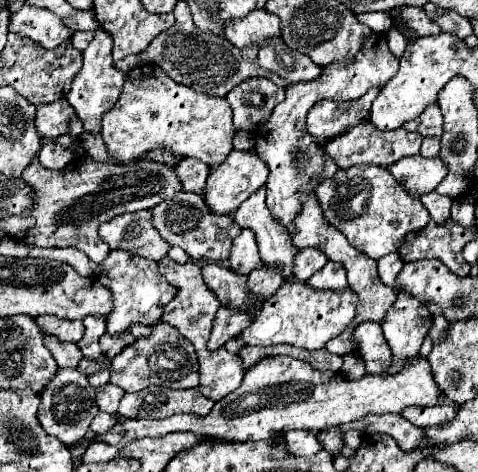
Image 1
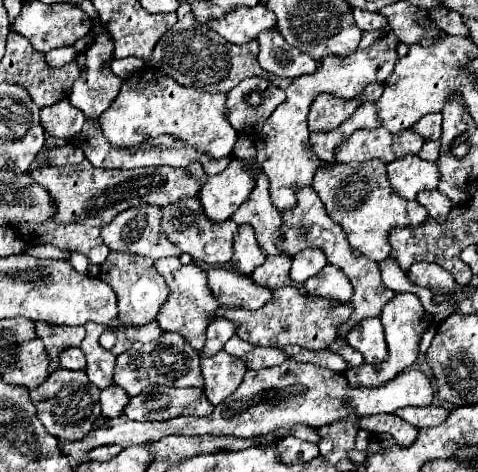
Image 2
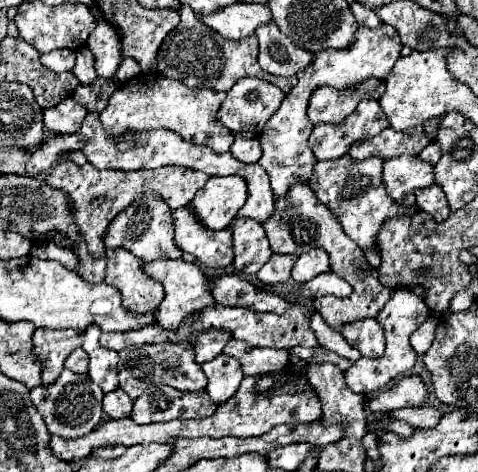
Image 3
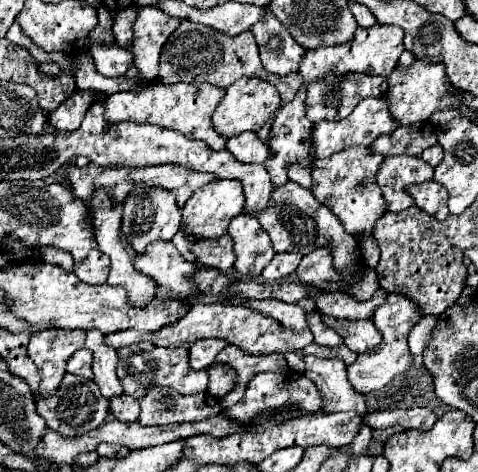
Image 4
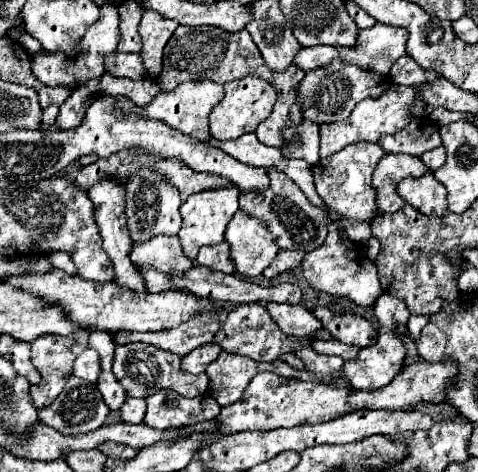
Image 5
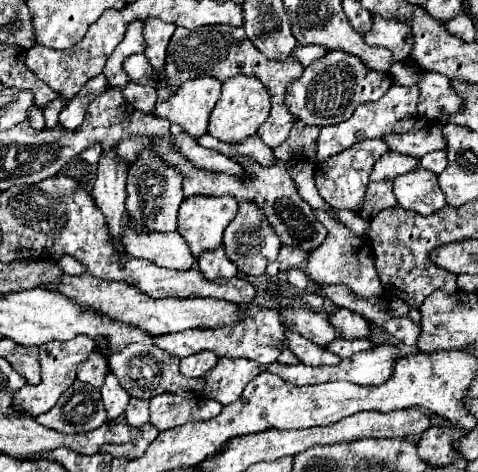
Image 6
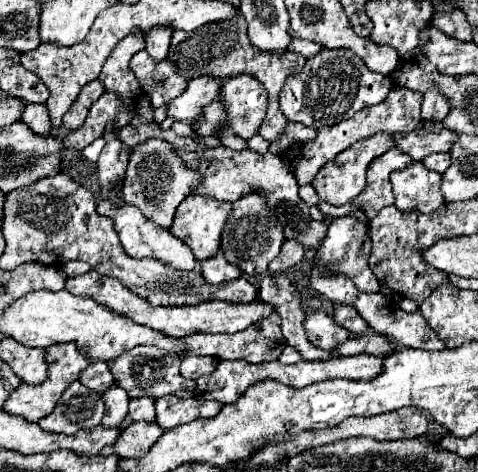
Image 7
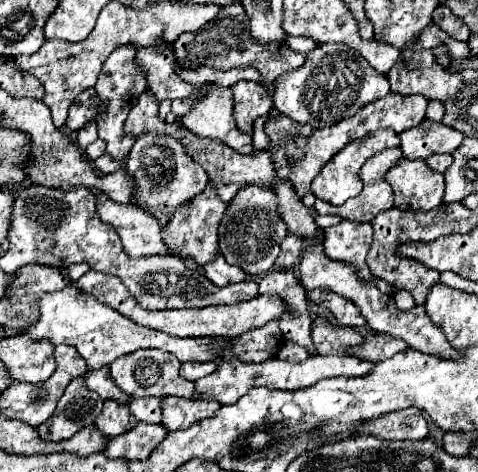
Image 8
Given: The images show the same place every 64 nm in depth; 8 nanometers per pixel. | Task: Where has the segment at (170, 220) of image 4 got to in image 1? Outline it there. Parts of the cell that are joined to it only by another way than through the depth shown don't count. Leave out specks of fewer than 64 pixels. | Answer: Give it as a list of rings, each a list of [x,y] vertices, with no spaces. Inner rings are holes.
[[[152,210],[126,212],[100,226],[110,250],[126,250],[150,260],[160,260],[172,248],[152,226]]]

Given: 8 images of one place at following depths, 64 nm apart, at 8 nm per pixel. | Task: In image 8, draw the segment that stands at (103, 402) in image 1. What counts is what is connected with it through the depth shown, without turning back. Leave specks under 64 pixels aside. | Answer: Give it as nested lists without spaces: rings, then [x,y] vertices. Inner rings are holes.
[[[162,396],[158,398],[138,398],[132,400],[130,404],[130,412],[136,420],[140,422],[152,422],[152,424],[160,424],[162,422]]]

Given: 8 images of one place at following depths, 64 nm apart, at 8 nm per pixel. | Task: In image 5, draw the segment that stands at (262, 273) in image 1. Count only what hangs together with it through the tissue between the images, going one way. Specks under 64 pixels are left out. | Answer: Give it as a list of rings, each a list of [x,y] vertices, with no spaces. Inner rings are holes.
[[[280,250],[278,256],[274,258],[274,262],[264,270],[264,276],[270,280],[282,272],[296,270],[302,264],[302,258],[304,258],[304,252],[300,252],[300,250]]]

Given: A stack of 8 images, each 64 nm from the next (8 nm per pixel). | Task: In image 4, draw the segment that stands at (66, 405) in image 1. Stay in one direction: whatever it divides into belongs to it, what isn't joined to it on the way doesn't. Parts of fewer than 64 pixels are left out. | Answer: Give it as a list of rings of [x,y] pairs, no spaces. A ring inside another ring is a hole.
[[[66,374],[56,394],[48,396],[48,400],[36,400],[36,410],[46,420],[46,426],[54,432],[60,432],[62,436],[80,436],[98,428],[106,420],[110,404],[104,400],[94,380],[80,380],[80,376]]]

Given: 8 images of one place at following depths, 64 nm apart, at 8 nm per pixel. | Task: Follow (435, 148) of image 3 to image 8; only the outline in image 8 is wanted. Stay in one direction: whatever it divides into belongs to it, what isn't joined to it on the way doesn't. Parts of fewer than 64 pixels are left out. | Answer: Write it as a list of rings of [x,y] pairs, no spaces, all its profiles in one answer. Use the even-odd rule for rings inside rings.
[[[436,154],[426,160],[426,164],[436,172],[446,172],[446,168],[452,164],[452,154]]]

